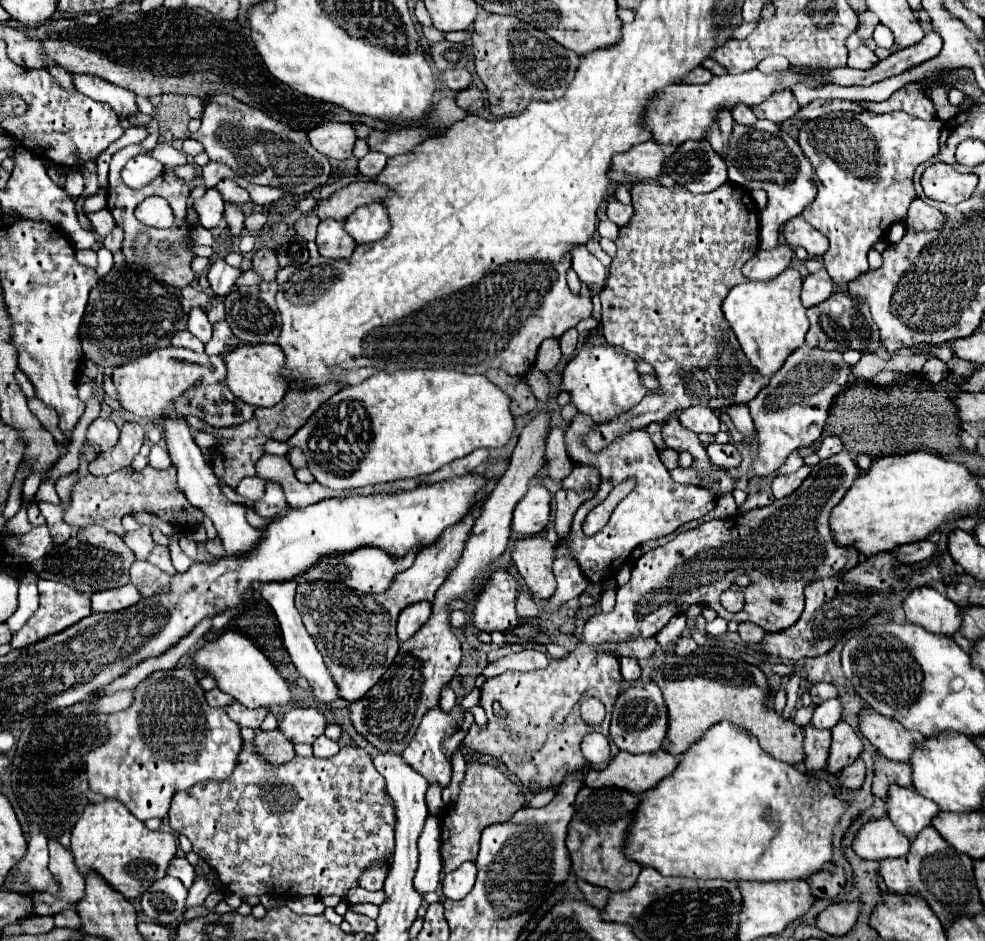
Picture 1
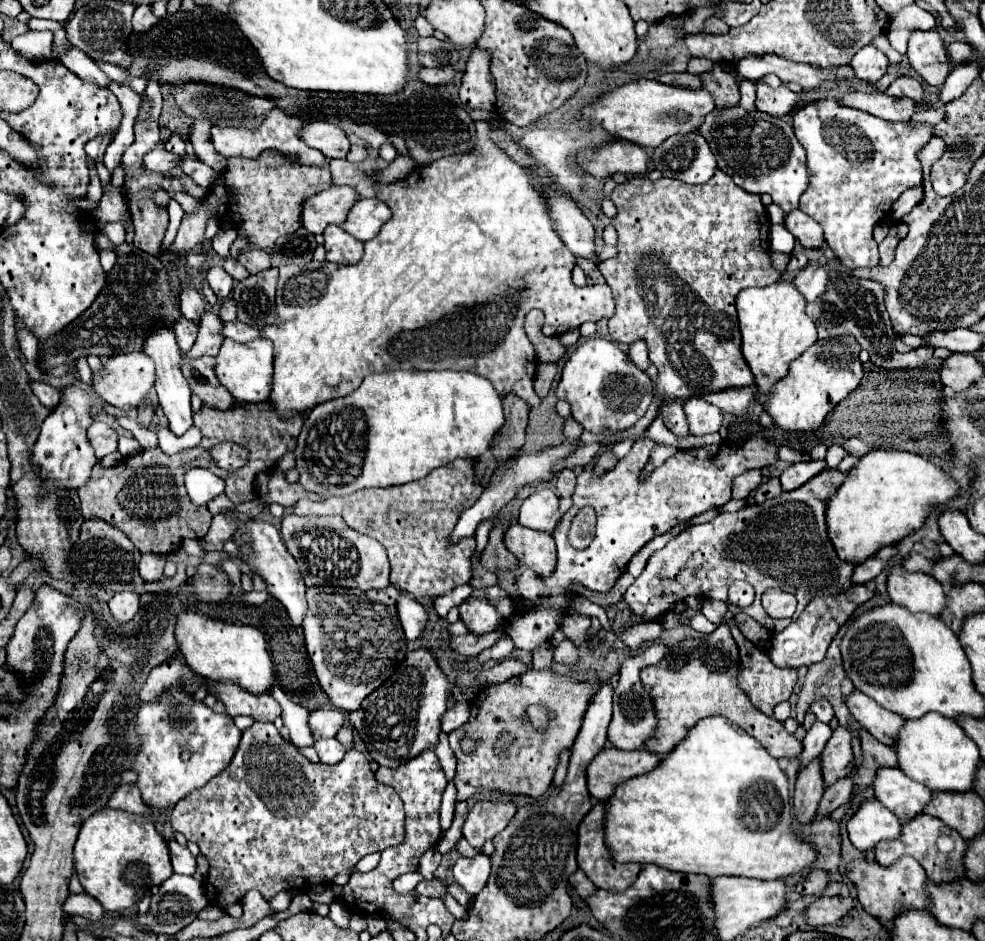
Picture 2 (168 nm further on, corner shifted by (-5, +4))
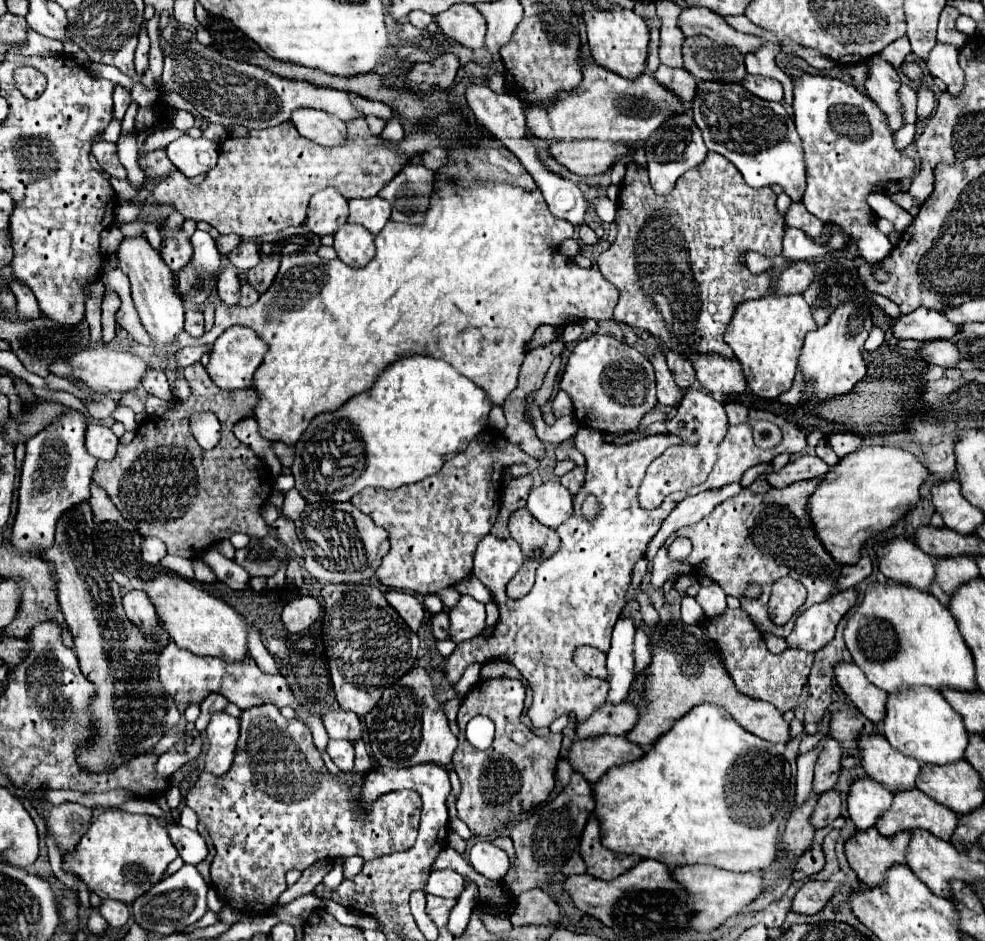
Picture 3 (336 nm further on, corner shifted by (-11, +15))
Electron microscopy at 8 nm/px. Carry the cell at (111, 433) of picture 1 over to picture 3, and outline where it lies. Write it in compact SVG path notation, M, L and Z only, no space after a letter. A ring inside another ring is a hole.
M92 423L86 429L86 451L96 457L96 459L112 459L116 455L116 447L118 447L118 437L112 433L110 427L100 425L100 423Z

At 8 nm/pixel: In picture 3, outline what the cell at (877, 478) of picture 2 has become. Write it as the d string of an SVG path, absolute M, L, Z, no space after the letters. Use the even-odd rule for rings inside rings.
M862 447L844 459L840 459L820 481L818 489L808 499L808 513L814 525L814 533L824 549L840 565L854 565L860 559L860 549L868 537L894 525L910 507L920 501L920 485L926 481L926 467L908 451L894 447Z

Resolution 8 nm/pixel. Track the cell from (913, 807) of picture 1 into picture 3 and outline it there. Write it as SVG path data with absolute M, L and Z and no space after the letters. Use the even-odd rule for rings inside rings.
M862 733L858 737L858 753L862 755L860 765L868 777L886 785L892 793L912 789L920 773L920 763L914 757L898 753L884 735Z

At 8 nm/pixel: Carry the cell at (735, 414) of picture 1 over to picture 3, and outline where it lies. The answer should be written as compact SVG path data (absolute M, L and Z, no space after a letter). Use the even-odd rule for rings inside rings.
M692 353L688 355L696 371L696 379L706 391L712 393L742 393L746 379L736 357L720 357L718 353Z

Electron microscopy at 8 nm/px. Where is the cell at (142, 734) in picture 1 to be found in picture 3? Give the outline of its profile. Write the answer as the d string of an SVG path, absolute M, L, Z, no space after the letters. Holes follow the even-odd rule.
M224 711L214 713L206 735L210 739L210 751L206 753L206 771L212 775L224 775L234 759L236 741L238 741L240 721L226 715Z

